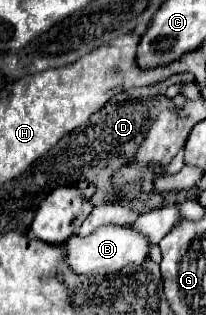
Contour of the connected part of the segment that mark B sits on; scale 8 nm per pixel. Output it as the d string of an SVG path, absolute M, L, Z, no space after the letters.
M101 226L89 236L71 236L65 244L65 258L63 262L67 268L71 268L75 274L111 274L121 270L123 266L135 262L141 264L145 258L149 258L149 240L143 238L141 234L133 232L129 226Z

